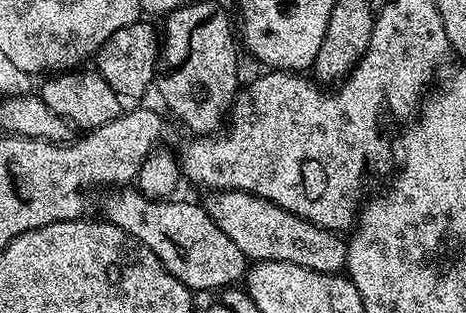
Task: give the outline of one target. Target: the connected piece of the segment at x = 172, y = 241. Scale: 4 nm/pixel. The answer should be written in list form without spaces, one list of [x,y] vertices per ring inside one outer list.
[[[126,186],[110,191],[107,198],[106,221],[145,244],[165,268],[181,284],[193,292],[199,290],[222,291],[244,281],[249,268],[248,259],[237,244],[214,224],[200,203],[170,199],[147,198],[137,188]]]

